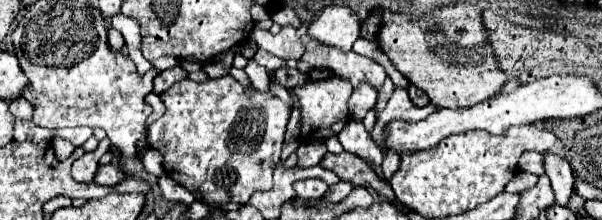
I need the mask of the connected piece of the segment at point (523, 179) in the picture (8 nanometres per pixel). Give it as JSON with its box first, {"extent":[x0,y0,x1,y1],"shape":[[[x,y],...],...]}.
{"extent":[504,172,538,194],"shape":[[[518,172],[516,178],[512,178],[512,182],[504,190],[506,192],[512,192],[512,194],[520,194],[522,190],[533,188],[537,182],[538,176],[530,174],[530,172]]]}

